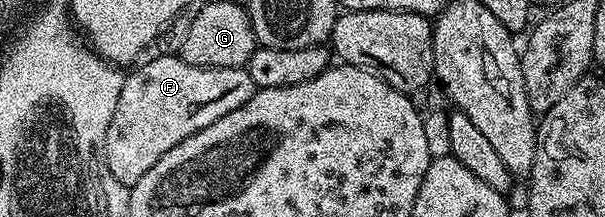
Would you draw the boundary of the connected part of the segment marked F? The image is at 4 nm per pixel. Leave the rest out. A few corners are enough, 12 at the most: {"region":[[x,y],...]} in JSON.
{"region":[[156,55],[104,142],[129,189],[257,91],[244,67]]}

